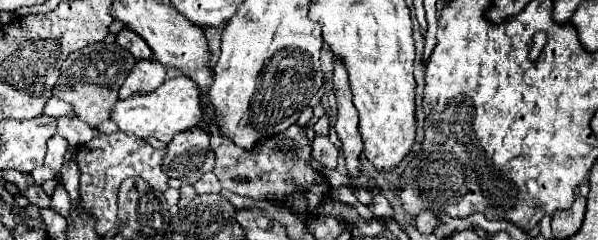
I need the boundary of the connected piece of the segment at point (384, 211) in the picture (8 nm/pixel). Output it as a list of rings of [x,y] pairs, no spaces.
[[[373,195],[373,197],[375,197],[375,203],[369,209],[375,213],[375,217],[379,217],[381,221],[389,221],[389,219],[395,221],[395,213],[393,213],[389,201],[383,195]]]

